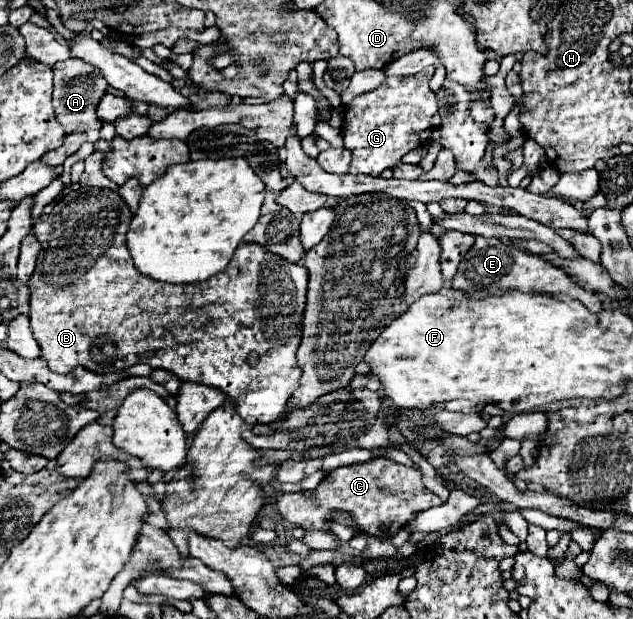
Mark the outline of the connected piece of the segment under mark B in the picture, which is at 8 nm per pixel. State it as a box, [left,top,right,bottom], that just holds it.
[27,189,307,423]

